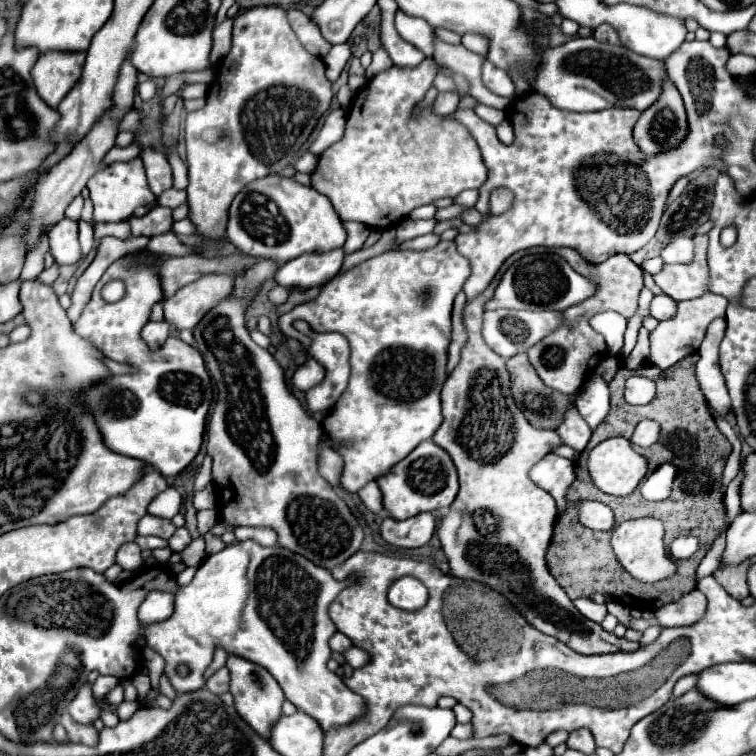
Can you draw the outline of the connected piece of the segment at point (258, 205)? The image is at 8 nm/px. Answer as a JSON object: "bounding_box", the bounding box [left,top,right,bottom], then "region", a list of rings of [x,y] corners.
{"bounding_box":[227,174,347,266],"region":[[[271,174],[245,186],[233,198],[229,206],[227,238],[247,256],[265,258],[281,266],[301,254],[343,248],[347,232],[327,196],[315,192],[311,186],[301,186],[291,178]]]}

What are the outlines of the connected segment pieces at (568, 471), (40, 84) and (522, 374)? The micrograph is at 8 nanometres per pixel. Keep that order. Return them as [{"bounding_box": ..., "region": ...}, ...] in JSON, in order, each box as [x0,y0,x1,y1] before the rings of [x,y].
[{"bounding_box":[529,454,575,514],"region":[[[547,454],[543,456],[531,470],[529,470],[529,478],[543,490],[547,490],[555,502],[557,502],[557,510],[559,514],[565,510],[567,502],[565,502],[565,492],[569,488],[569,484],[575,480],[573,474],[575,464],[571,460]]]},{"bounding_box":[31,52,85,108],"region":[[[45,52],[31,70],[39,96],[53,108],[81,78],[85,52]]]},{"bounding_box":[507,354,569,430],"region":[[[527,354],[509,358],[507,370],[511,376],[513,400],[521,408],[529,424],[533,424],[535,428],[555,430],[561,424],[569,398],[561,396],[541,382],[535,368],[527,360]]]}]

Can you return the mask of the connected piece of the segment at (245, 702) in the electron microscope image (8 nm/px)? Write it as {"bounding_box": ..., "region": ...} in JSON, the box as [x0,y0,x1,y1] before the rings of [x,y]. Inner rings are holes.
{"bounding_box":[227,656,285,740],"region":[[[229,656],[227,658],[227,668],[231,672],[231,688],[229,692],[233,694],[235,698],[235,710],[239,712],[239,716],[257,732],[261,734],[265,740],[271,738],[271,728],[273,724],[279,720],[279,716],[283,714],[281,706],[285,702],[285,694],[283,690],[279,688],[277,680],[261,666],[249,662],[249,660],[243,660],[243,658],[237,658],[237,656]]]}

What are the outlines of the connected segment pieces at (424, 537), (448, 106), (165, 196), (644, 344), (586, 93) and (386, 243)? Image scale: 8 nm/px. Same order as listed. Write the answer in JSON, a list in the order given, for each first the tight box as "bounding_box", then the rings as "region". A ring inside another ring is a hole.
[{"bounding_box":[381,512,435,548],"region":[[[429,512],[417,514],[407,520],[385,518],[381,524],[383,540],[401,548],[419,548],[425,542],[429,542],[433,532],[435,532],[435,518]]]},{"bounding_box":[435,92,459,114],"region":[[[441,92],[437,98],[435,98],[435,112],[437,114],[449,114],[449,112],[455,112],[457,110],[457,104],[459,104],[459,92]]]},{"bounding_box":[159,188,187,208],"region":[[[169,188],[159,196],[159,206],[167,206],[167,208],[175,208],[179,204],[183,204],[187,200],[185,190],[177,190],[177,188]]]},{"bounding_box":[625,328,649,370],"region":[[[641,328],[633,352],[629,354],[629,358],[625,358],[625,366],[629,366],[629,370],[637,370],[645,364],[649,364],[649,332]]]},{"bounding_box":[533,36,669,112],"region":[[[577,36],[543,52],[533,92],[543,94],[555,108],[569,112],[597,112],[615,106],[645,110],[659,100],[665,80],[669,80],[669,74],[661,60],[639,56],[619,44],[603,44],[595,38]]]},{"bounding_box":[343,230,399,268],"region":[[[385,230],[383,236],[381,236],[381,240],[379,240],[377,244],[369,246],[369,248],[363,248],[363,250],[359,250],[359,252],[355,252],[355,254],[349,254],[349,256],[345,258],[345,262],[343,262],[343,268],[351,268],[351,266],[355,266],[357,262],[363,262],[363,260],[367,260],[367,258],[373,258],[373,256],[383,254],[383,252],[387,252],[387,250],[393,250],[393,248],[397,248],[397,246],[399,246],[399,242],[395,240],[395,232],[393,232],[393,230]]]}]

